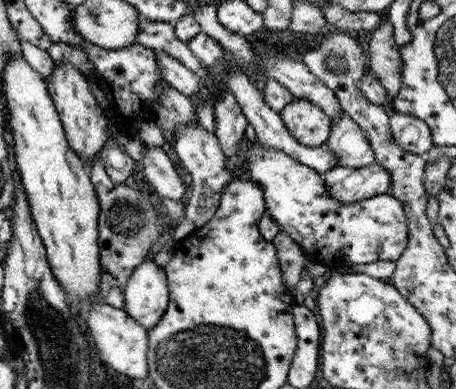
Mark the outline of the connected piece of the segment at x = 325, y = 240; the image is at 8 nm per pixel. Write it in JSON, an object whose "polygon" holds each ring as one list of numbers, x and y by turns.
{"polygon":[[245,136,239,140,239,148,235,156,243,154,244,162,239,168,234,169,236,178,245,171,249,175,248,179,261,188,265,210,279,226,281,232,287,234,289,238,297,243,306,254,306,259,311,264,321,264,334,272,340,267,350,267,353,264,369,264,377,260,389,260,395,262,401,256,401,252,407,246,407,217,403,211,403,205,389,193,377,194,365,200,353,203,343,203,329,195,324,184,323,177,315,172,311,167,305,166,293,160,291,156,275,150,275,148,265,148,260,146,255,140,249,142]]}

